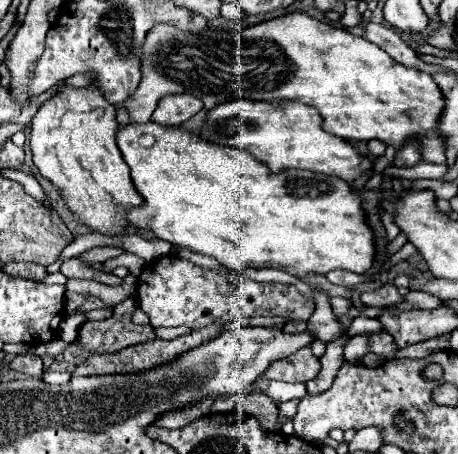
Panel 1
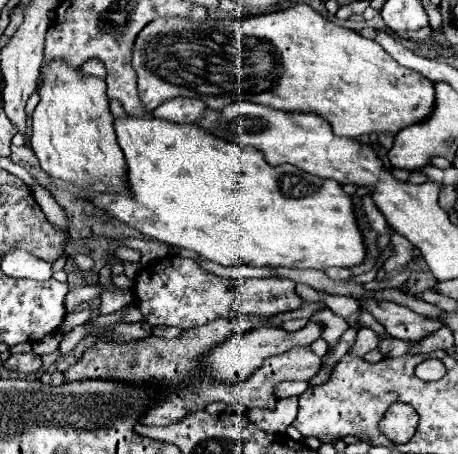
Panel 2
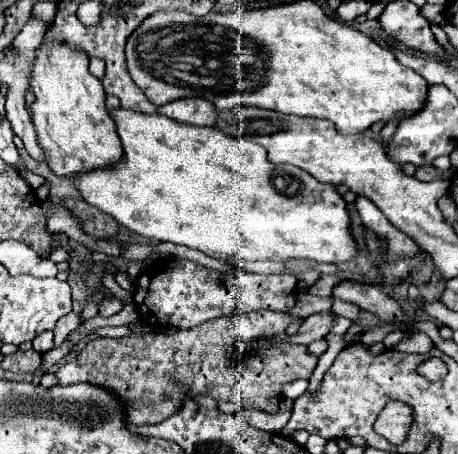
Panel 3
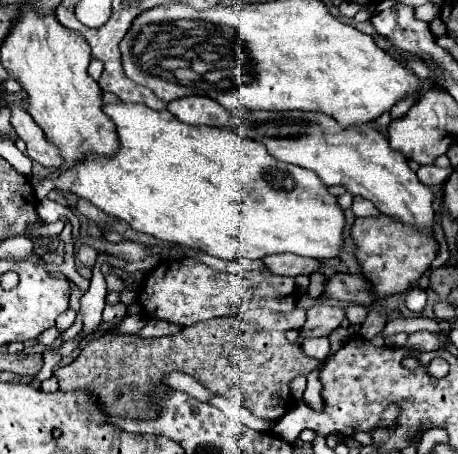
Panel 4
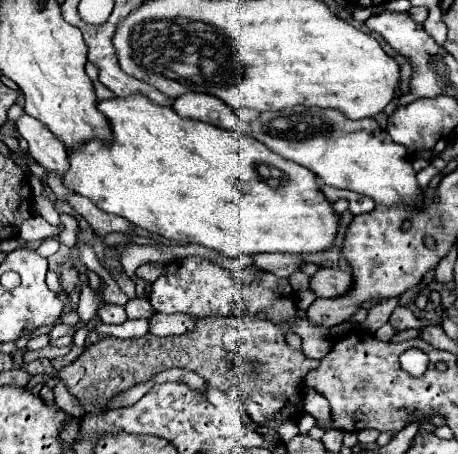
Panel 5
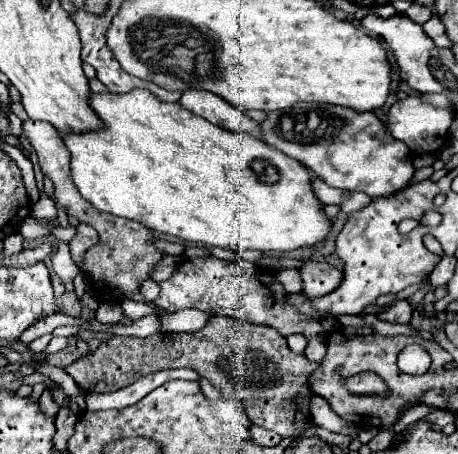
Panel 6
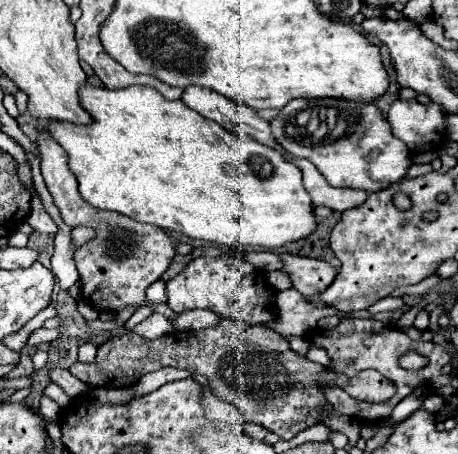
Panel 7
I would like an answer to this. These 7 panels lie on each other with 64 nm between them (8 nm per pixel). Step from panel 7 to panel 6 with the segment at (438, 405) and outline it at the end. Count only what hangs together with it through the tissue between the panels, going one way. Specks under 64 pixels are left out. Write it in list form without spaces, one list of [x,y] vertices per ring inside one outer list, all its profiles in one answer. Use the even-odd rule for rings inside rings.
[[[424,404],[411,407],[404,416],[392,427],[393,433],[400,433],[405,430],[410,424],[413,424],[417,420],[424,418],[426,415],[436,411],[436,408],[429,407]]]

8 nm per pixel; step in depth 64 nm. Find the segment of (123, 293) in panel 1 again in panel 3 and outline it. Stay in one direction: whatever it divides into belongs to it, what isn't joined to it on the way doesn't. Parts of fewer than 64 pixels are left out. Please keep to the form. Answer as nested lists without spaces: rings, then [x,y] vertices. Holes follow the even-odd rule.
[[[104,298],[102,304],[100,304],[100,314],[102,316],[114,316],[114,314],[118,314],[122,310],[122,306],[124,304],[118,298]]]

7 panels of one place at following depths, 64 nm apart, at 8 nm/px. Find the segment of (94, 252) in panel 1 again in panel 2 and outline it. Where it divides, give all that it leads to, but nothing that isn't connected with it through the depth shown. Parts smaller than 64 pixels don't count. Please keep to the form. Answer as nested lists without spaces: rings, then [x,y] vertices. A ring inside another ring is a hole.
[[[120,246],[120,248],[116,248],[114,256],[118,256],[118,258],[124,260],[124,262],[140,262],[140,258],[142,258],[142,254],[140,254],[138,250],[128,248],[128,246]]]

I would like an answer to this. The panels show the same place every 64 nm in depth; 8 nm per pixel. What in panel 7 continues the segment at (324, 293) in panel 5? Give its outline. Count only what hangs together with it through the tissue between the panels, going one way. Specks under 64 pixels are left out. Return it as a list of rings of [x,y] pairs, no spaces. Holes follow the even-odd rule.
[[[284,252],[280,254],[280,260],[282,260],[280,270],[288,274],[288,278],[292,280],[292,286],[306,298],[322,294],[338,274],[328,262],[316,260],[316,258],[294,256]]]

